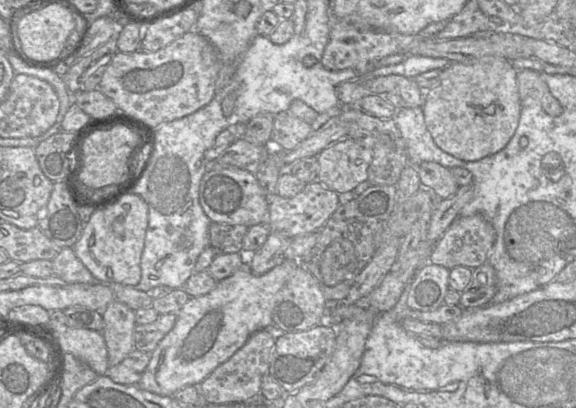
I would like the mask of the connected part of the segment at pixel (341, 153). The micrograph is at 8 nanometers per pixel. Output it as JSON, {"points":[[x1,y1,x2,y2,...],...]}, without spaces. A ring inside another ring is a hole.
{"points":[[345,137,329,145,318,156,318,181,338,194,351,192,361,182,368,180,368,168,373,159,373,149,366,148,352,138]]}

